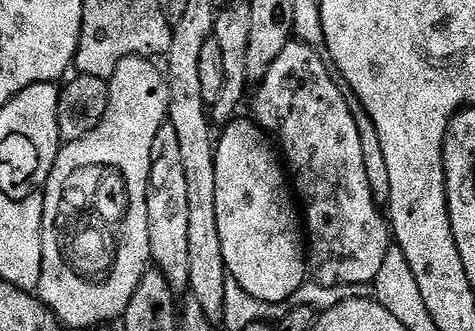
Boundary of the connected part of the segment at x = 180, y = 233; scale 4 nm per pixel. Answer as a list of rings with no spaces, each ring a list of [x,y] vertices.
[[[166,121],[159,133],[155,133],[151,177],[147,185],[147,229],[151,229],[152,266],[165,275],[165,280],[177,293],[189,286],[191,253],[187,253],[187,224],[187,176],[175,125]]]

